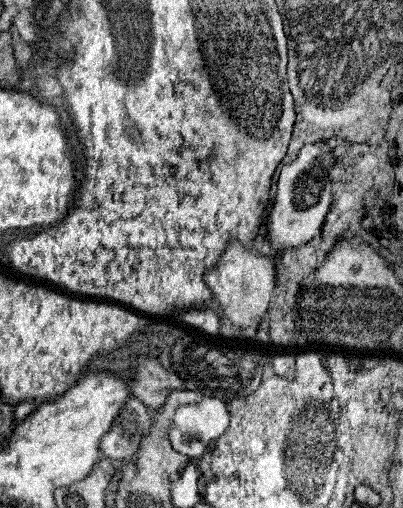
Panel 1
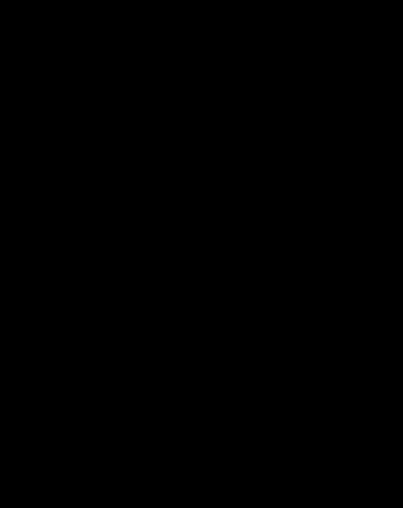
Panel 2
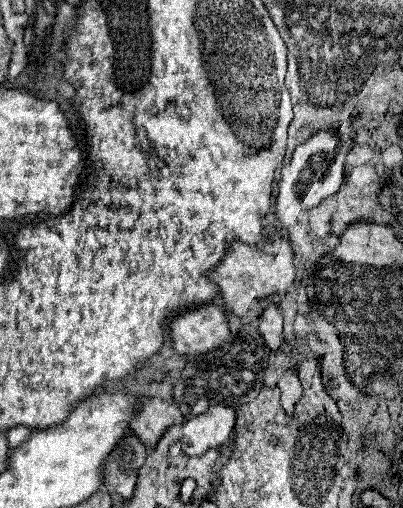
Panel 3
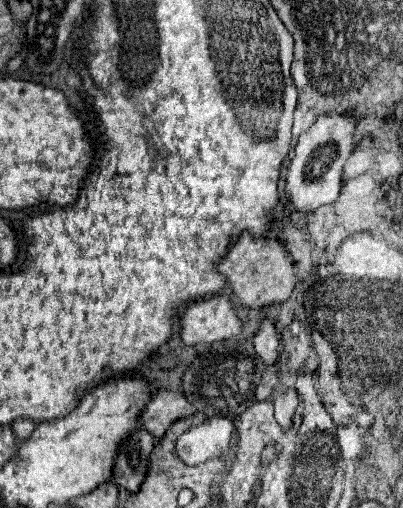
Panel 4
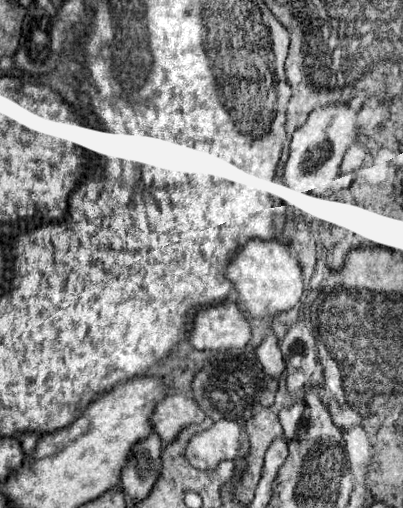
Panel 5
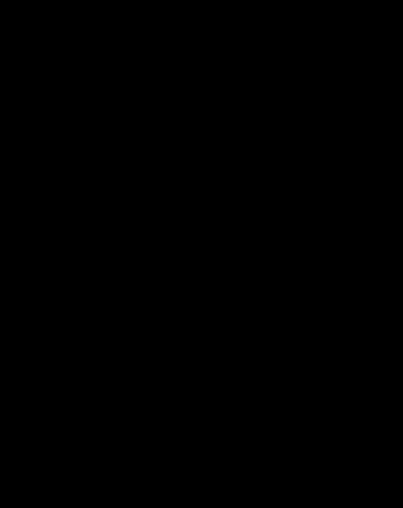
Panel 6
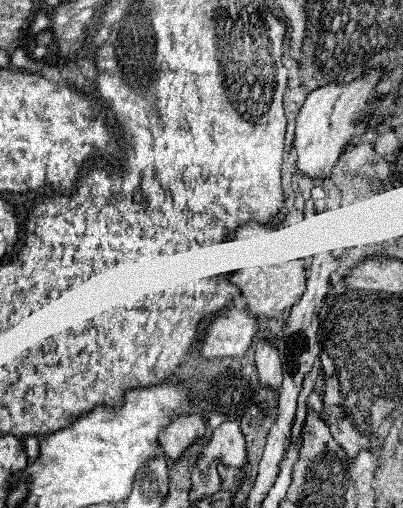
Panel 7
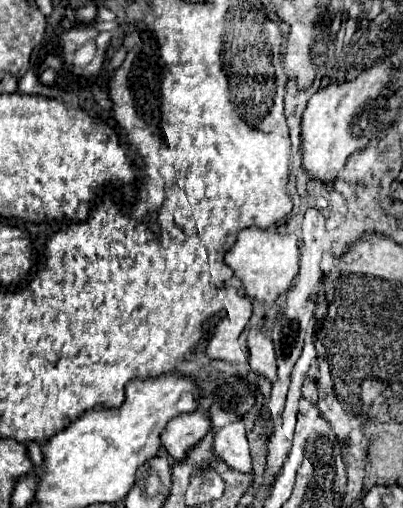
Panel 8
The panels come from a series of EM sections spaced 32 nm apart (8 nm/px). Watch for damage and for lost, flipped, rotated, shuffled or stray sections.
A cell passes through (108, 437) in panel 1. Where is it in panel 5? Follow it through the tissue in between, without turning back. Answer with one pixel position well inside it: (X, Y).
(144, 466)

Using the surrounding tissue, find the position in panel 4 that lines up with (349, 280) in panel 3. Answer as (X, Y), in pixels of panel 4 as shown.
(344, 291)

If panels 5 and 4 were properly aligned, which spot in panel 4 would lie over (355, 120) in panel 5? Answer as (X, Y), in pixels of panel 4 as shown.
(361, 122)

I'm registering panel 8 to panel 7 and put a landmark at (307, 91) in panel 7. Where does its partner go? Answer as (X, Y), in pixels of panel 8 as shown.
(308, 95)

